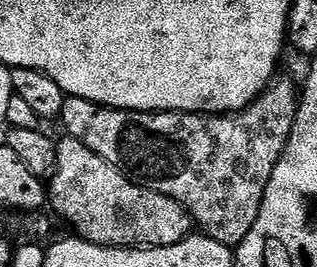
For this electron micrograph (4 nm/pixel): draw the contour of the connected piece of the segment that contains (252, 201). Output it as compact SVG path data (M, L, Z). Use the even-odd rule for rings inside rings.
M273 79L263 94L240 112L126 112L118 108L105 108L86 98L70 96L64 101L59 123L64 124L68 131L65 133L71 139L94 150L96 156L117 168L132 183L141 184L146 190L154 190L158 194L166 194L166 198L174 198L174 202L191 214L193 225L203 235L235 249L246 234L250 234L250 226L254 226L258 210L262 210L262 198L266 194L270 174L274 174L274 166L278 166L282 150L286 150L290 130L294 130L298 84L297 81L295 84L292 80L280 79Z

